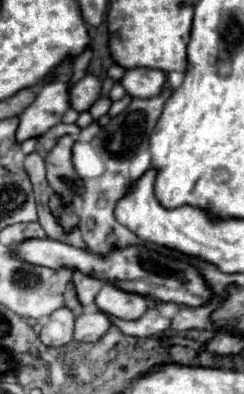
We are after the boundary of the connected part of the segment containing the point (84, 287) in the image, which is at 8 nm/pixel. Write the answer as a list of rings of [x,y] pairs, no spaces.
[[[75,271],[73,273],[73,283],[75,283],[75,289],[77,289],[77,295],[79,295],[79,301],[83,307],[91,305],[99,293],[99,289],[103,287],[103,281],[97,279],[97,277],[91,277],[91,275],[85,275],[81,271]]]

